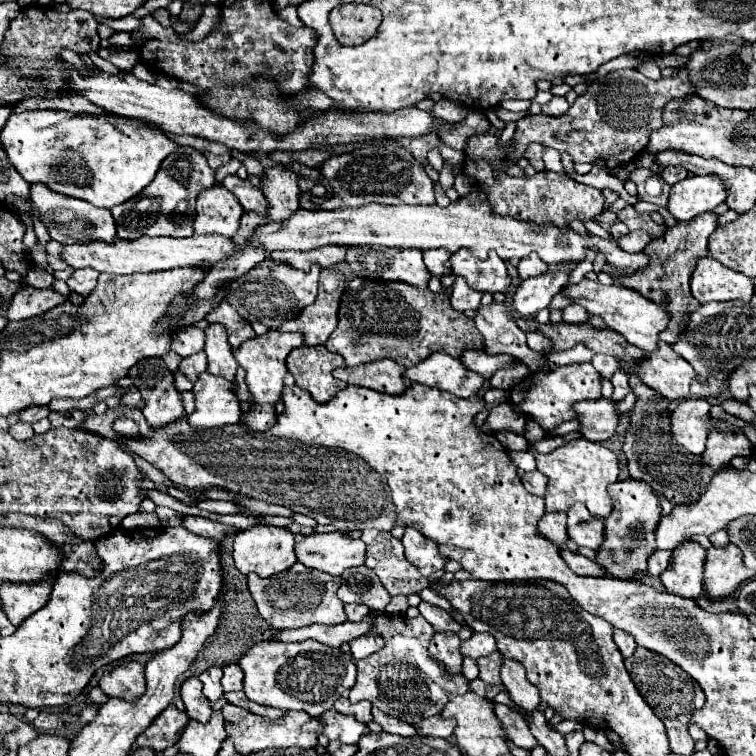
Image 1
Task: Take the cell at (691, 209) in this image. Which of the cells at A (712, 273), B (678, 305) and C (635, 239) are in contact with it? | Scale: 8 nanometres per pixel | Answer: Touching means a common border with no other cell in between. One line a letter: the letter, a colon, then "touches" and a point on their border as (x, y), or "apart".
A: apart
B: touches (694, 217)
C: apart

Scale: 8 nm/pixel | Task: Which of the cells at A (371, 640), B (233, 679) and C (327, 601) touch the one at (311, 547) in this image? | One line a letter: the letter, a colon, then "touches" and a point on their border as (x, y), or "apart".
A: apart
B: apart
C: touches (318, 569)

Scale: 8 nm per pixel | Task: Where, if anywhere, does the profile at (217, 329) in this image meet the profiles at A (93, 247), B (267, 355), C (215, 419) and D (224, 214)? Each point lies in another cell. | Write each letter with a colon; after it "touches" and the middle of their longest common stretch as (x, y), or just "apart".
A: apart
B: touches (235, 358)
C: touches (220, 376)
D: apart

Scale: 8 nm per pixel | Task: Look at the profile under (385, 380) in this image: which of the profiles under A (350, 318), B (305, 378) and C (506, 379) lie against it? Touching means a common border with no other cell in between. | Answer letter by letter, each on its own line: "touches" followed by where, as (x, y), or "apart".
A: touches (378, 360)
B: touches (334, 375)
C: apart

